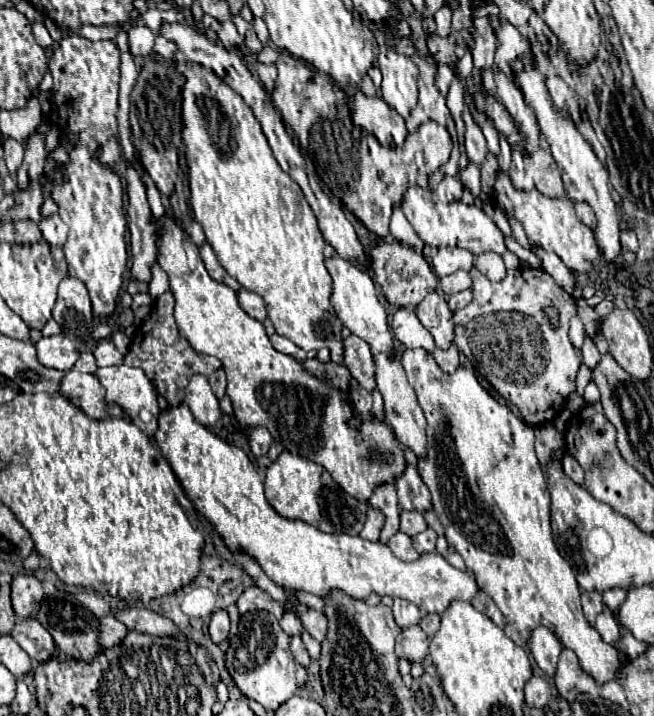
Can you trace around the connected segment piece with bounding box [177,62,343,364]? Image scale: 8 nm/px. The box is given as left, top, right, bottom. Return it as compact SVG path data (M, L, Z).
M185 62L177 64L179 72L187 78L183 86L183 140L189 158L191 208L195 220L207 236L207 242L215 250L223 268L237 278L243 288L257 292L265 300L267 314L279 336L289 338L303 350L329 348L331 360L335 364L343 364L341 320L329 302L331 276L327 276L327 268L323 264L325 240L299 184L281 170L267 144L261 124L237 92L223 84L215 72L203 66L195 64L193 68L187 68Z

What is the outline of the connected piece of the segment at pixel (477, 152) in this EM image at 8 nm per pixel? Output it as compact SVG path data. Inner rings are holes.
M465 96L465 114L463 114L463 120L465 120L465 126L467 126L467 132L465 132L465 148L467 148L467 156L471 162L475 162L477 166L481 166L481 162L485 160L487 156L487 142L485 142L485 136L481 132L481 128L473 122L473 108L467 108L467 96Z

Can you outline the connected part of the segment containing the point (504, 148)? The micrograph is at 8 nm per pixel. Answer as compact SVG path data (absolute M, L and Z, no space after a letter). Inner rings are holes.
M499 135L500 139L500 153L497 156L498 164L500 171L507 172L510 168L511 162L512 162L512 150L505 138Z

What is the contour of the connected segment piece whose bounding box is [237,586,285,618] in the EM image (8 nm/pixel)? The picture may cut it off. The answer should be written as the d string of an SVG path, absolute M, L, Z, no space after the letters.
M251 586L247 588L239 600L237 600L237 608L239 612L249 612L249 610L267 610L271 614L275 614L277 618L281 618L285 614L285 608L281 602L273 600L265 590L261 590L259 586Z

